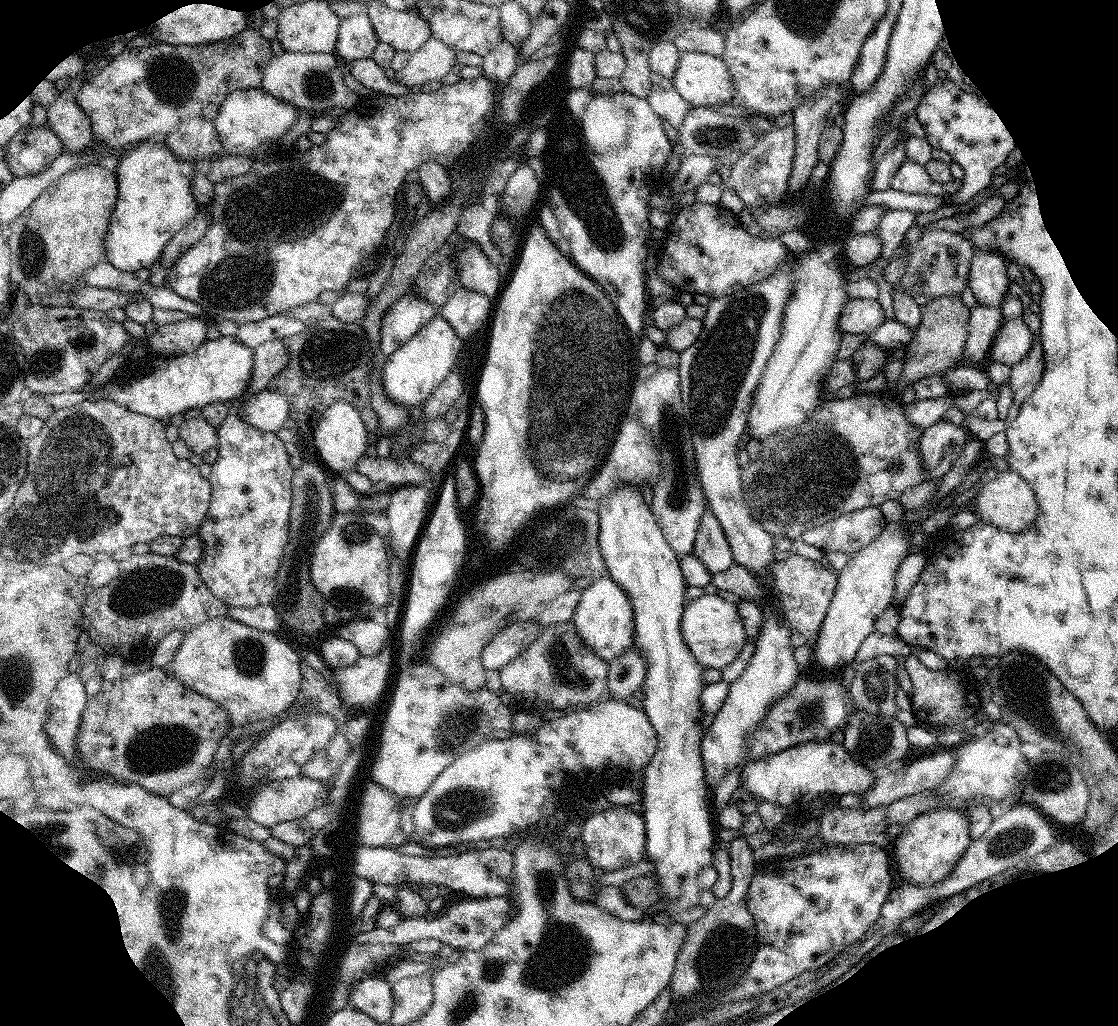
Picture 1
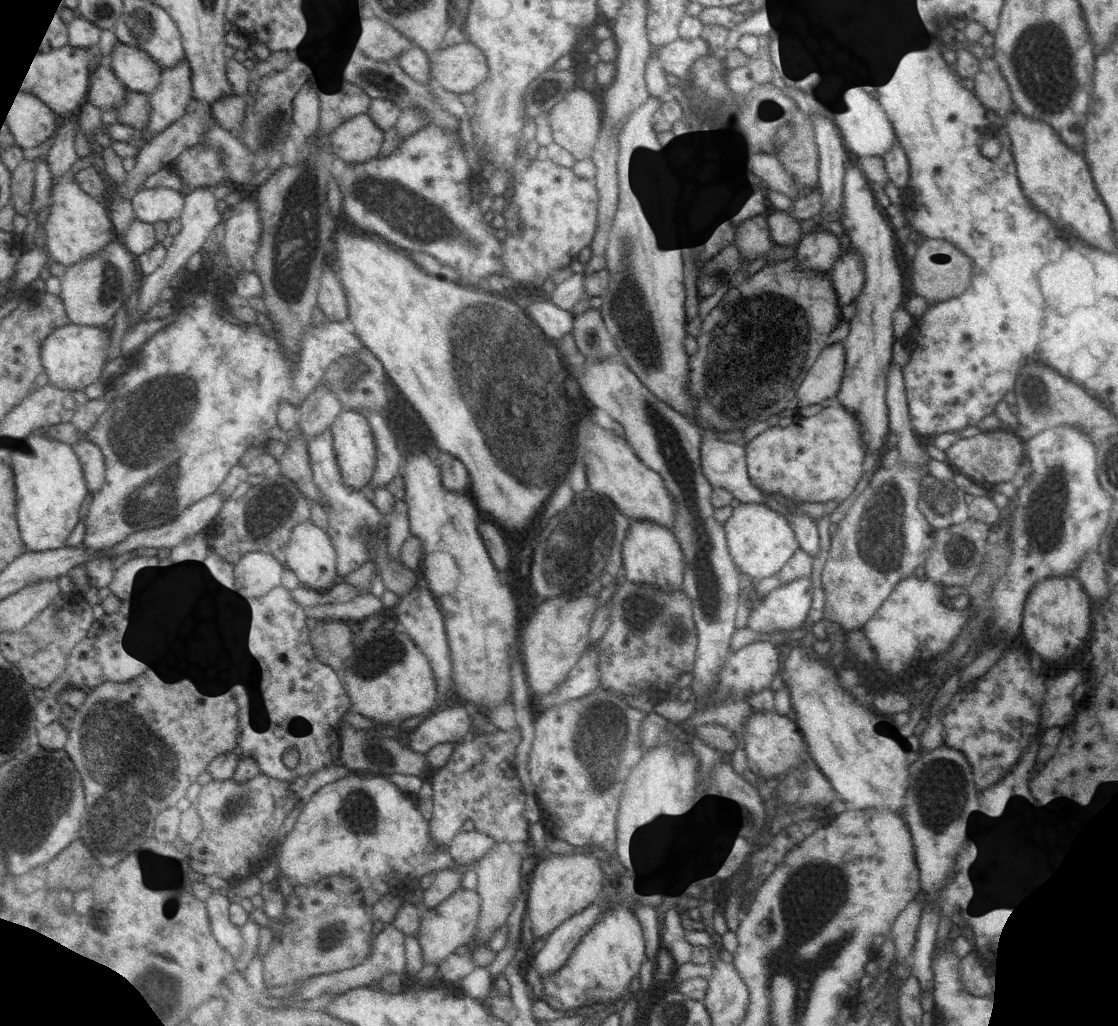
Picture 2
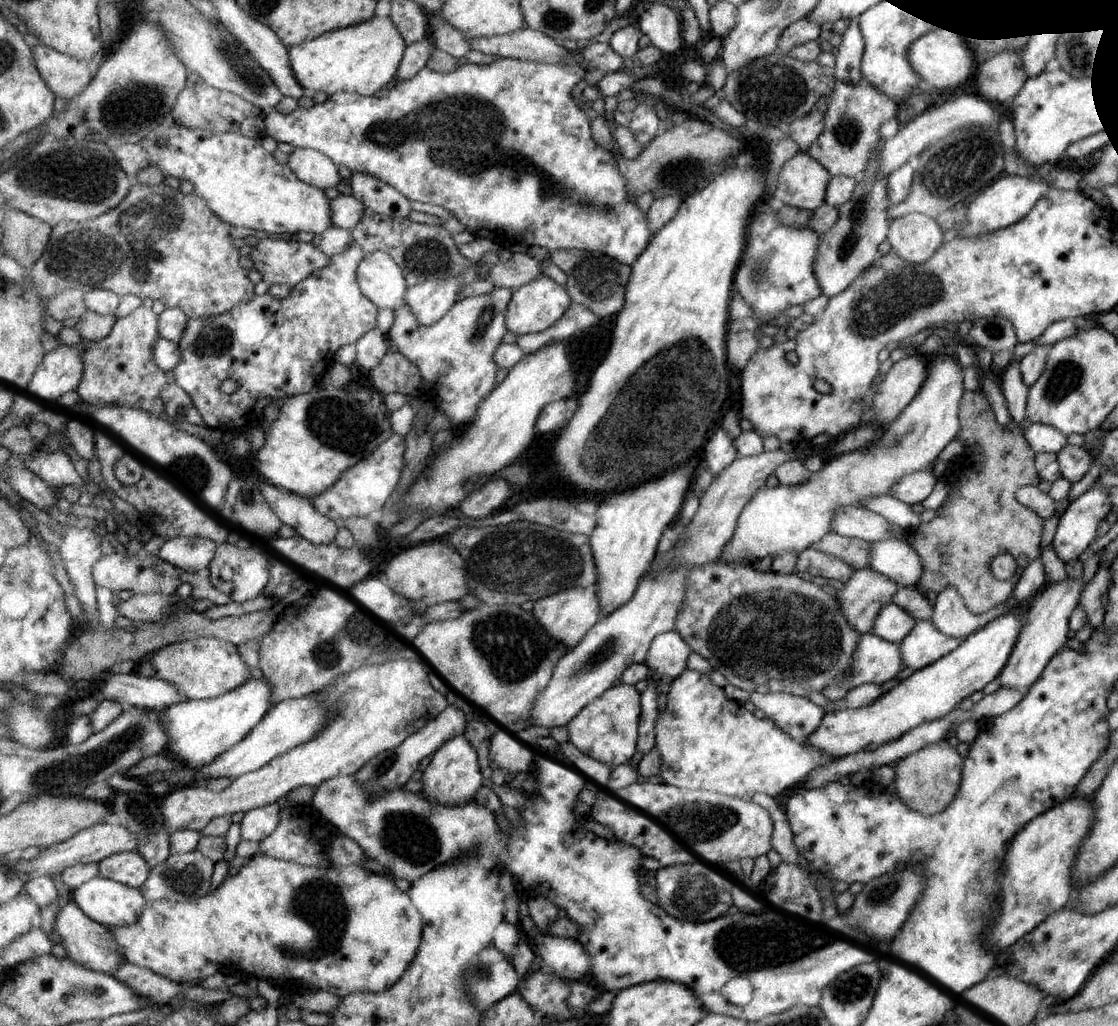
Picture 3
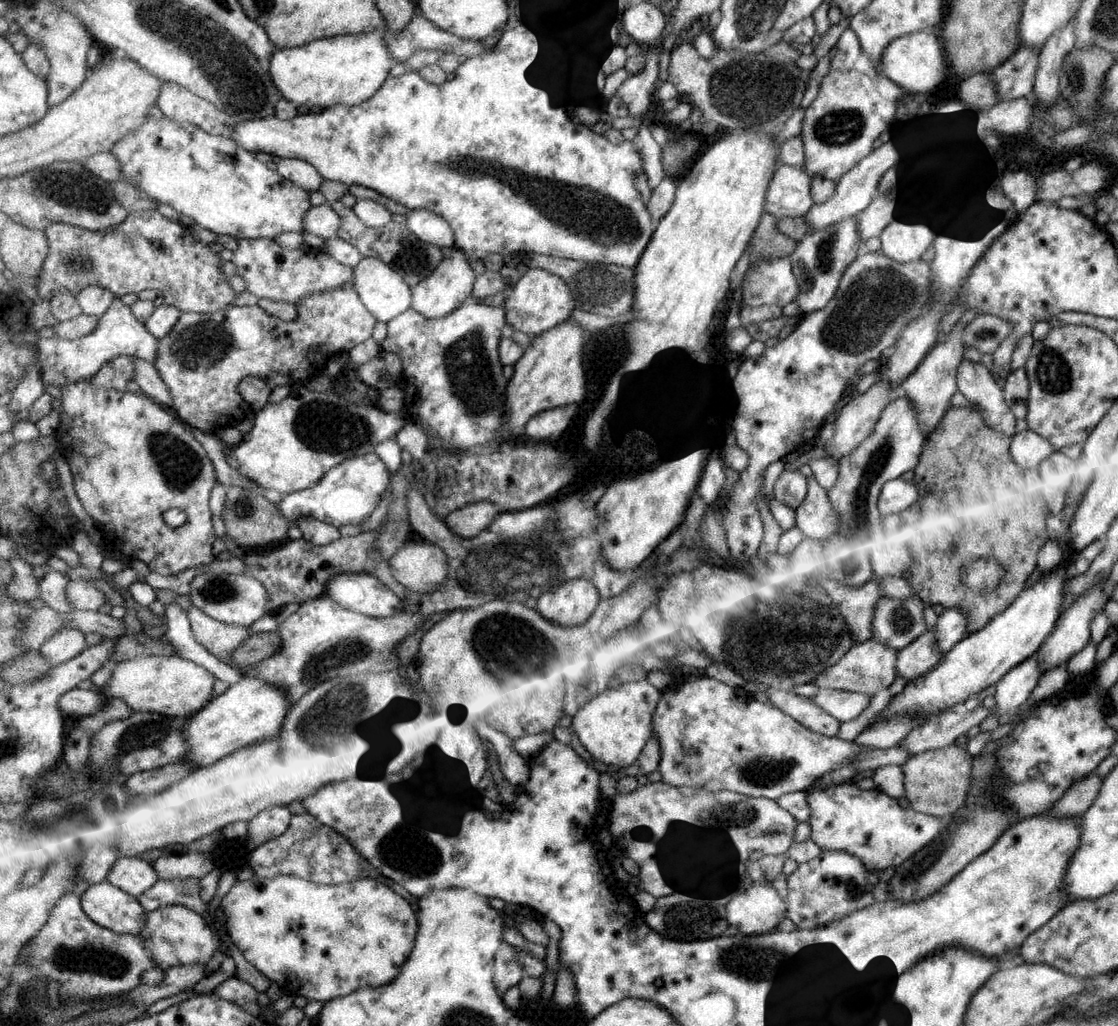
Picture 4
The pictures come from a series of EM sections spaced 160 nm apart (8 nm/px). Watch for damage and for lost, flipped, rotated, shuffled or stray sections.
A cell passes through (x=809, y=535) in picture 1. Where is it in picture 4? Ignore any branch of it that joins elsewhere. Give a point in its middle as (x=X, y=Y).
(x=807, y=713)

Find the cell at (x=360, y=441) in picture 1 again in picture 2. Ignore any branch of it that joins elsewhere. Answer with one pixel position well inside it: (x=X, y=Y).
(x=311, y=553)

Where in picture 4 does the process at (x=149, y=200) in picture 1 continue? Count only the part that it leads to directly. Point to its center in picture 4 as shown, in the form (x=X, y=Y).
(x=346, y=70)

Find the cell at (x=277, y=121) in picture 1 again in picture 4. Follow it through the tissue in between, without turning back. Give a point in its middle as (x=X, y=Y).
(x=473, y=12)

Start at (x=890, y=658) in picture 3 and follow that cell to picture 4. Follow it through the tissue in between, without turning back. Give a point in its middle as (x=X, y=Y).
(x=869, y=667)

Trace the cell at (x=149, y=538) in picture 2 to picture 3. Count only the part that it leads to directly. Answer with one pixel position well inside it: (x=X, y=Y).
(x=377, y=194)

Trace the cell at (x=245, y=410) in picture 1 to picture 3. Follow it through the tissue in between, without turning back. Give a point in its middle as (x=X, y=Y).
(x=384, y=282)

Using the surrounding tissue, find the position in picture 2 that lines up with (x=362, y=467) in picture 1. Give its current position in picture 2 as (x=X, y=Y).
(x=357, y=584)

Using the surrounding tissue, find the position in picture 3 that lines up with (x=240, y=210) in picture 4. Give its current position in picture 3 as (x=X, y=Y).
(x=246, y=212)

